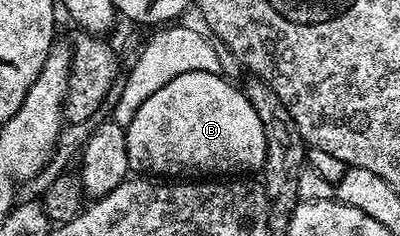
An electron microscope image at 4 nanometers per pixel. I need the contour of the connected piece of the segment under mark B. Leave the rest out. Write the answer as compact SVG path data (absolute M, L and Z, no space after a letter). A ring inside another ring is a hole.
M184 72L184 76L168 80L160 92L148 96L124 127L131 171L146 176L170 176L166 174L178 169L187 170L190 176L246 176L249 170L261 171L266 164L264 124L245 93L224 79L222 74L212 72Z

